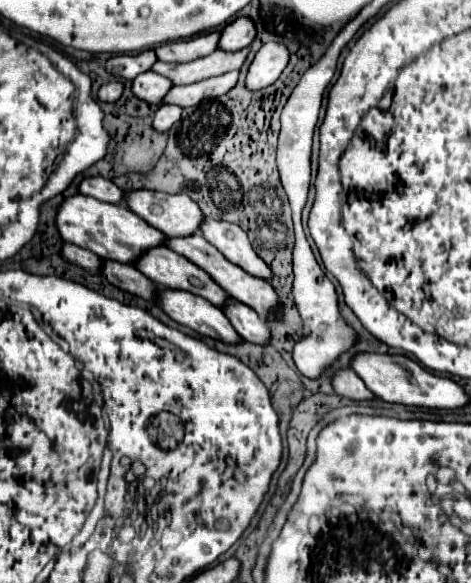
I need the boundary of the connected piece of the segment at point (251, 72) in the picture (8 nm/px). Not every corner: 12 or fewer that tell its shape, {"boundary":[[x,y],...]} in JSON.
{"boundary":[[262,45],[248,67],[246,89],[266,89],[288,65],[288,49]]}

